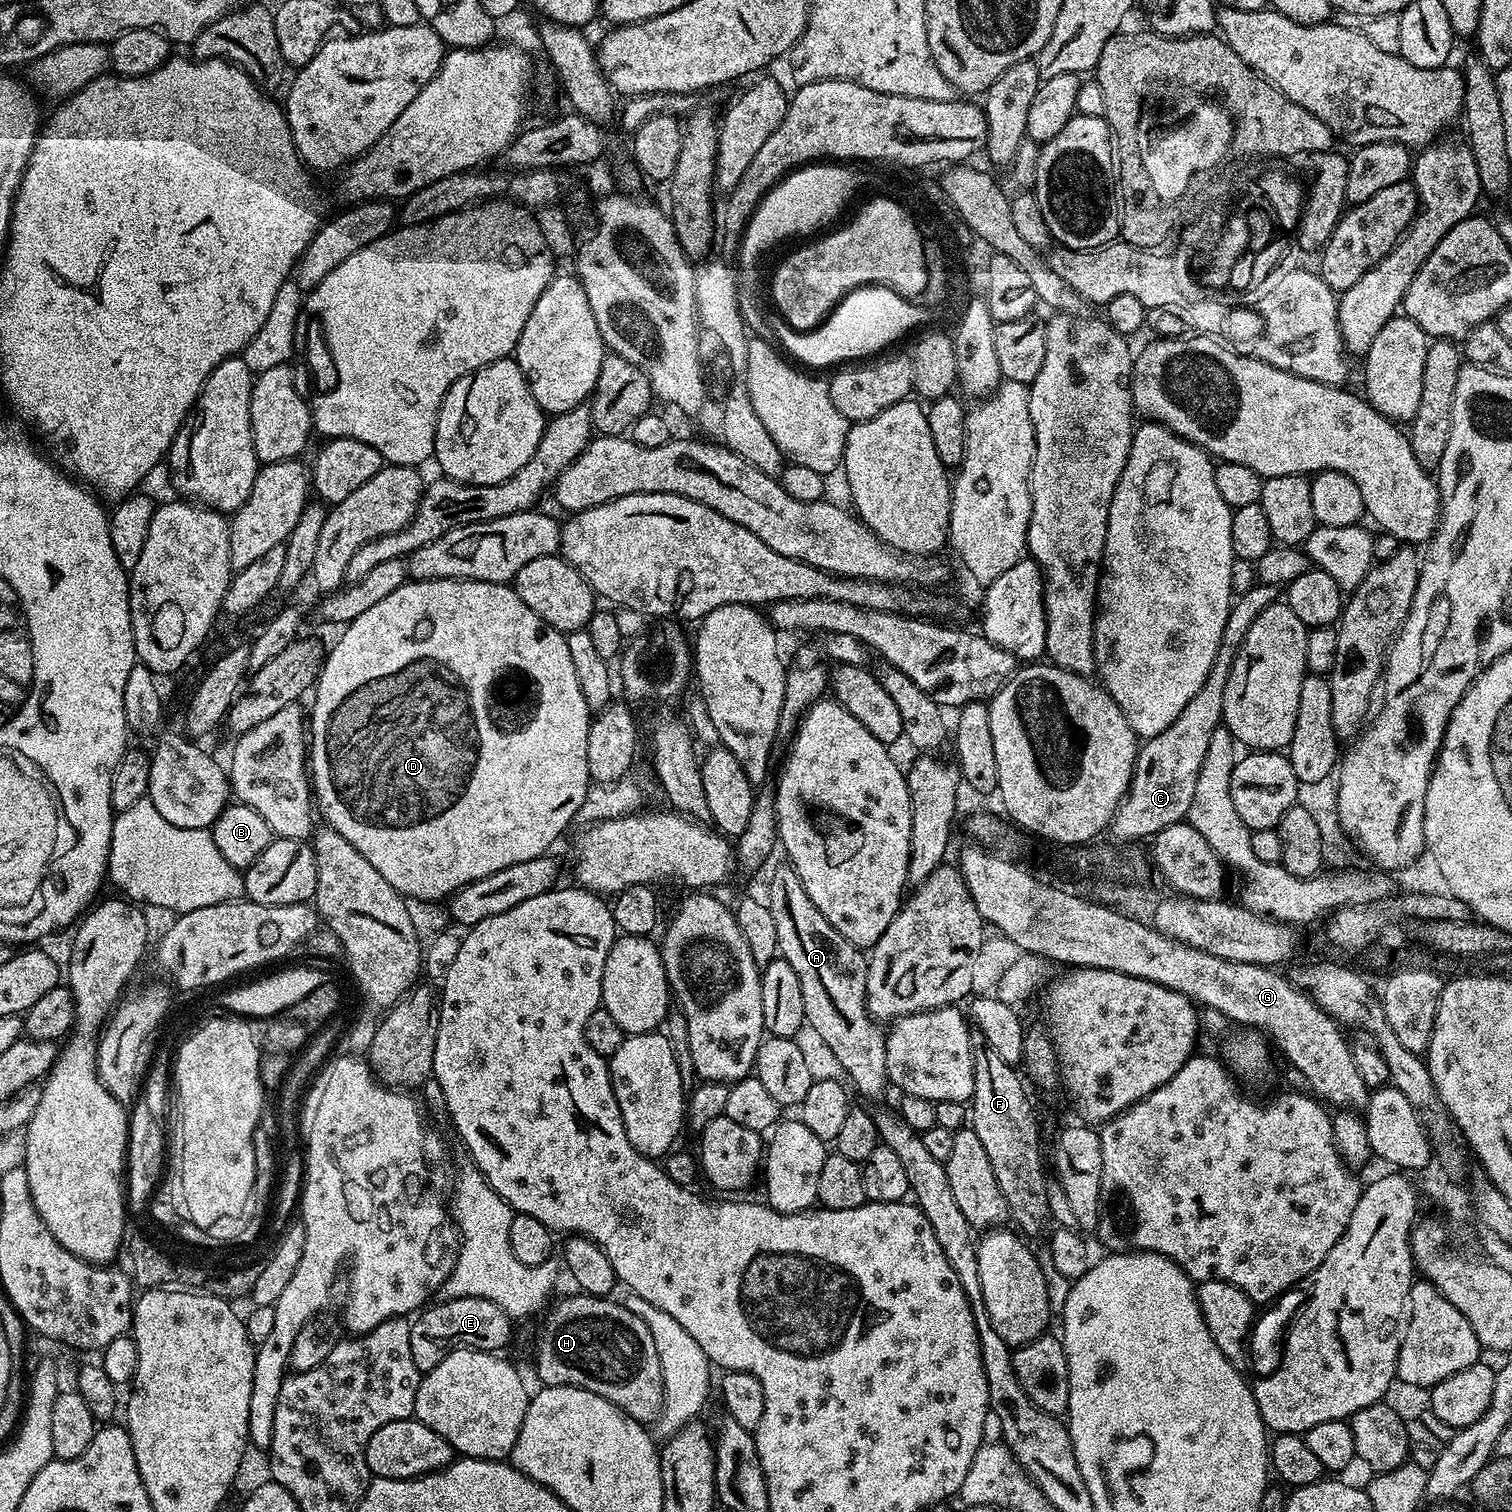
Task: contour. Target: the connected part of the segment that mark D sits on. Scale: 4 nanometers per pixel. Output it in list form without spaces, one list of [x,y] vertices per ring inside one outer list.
[[[481,580],[405,582],[402,586],[398,586],[398,590],[394,590],[394,594],[389,594],[386,598],[382,598],[382,602],[370,606],[366,614],[358,614],[358,618],[354,618],[351,624],[341,632],[344,633],[341,634],[340,641],[333,648],[327,649],[319,677],[314,685],[316,701],[312,704],[312,712],[310,708],[310,785],[314,793],[315,807],[319,815],[320,812],[324,815],[323,823],[327,827],[338,830],[338,834],[342,834],[342,838],[346,838],[346,842],[350,842],[350,846],[354,846],[354,850],[358,850],[358,854],[362,854],[362,858],[366,858],[366,862],[370,862],[370,866],[374,866],[374,870],[378,870],[378,874],[382,874],[382,878],[386,878],[386,882],[390,882],[390,886],[394,886],[394,890],[401,896],[431,902],[447,901],[452,893],[468,884],[473,884],[478,878],[498,874],[498,870],[506,870],[506,866],[518,866],[518,862],[530,862],[530,858],[545,855],[551,849],[548,847],[567,830],[568,824],[573,823],[575,815],[578,814],[578,808],[590,787],[590,777],[586,766],[586,738],[590,710],[586,706],[586,698],[582,698],[582,686],[578,686],[578,674],[574,674],[574,661],[570,658],[567,635],[554,626],[542,622],[538,614],[534,614],[534,610],[530,610],[530,606],[526,606],[526,602],[518,598],[515,587],[508,584],[491,584]]]

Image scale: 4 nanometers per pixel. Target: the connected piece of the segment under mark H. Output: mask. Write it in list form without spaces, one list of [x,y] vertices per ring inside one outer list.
[[[575,1294],[560,1300],[552,1309],[543,1313],[540,1337],[536,1340],[536,1376],[541,1385],[565,1384],[585,1388],[618,1406],[630,1418],[645,1426],[655,1425],[660,1417],[664,1401],[662,1366],[658,1362],[658,1350],[654,1350],[654,1338],[646,1330],[646,1322],[638,1314],[630,1314],[623,1303],[612,1298],[601,1298],[587,1294]]]

